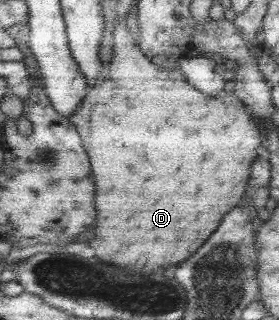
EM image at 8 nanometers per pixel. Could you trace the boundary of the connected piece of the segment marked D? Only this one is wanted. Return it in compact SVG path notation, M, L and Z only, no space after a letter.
M125 19L117 23L115 27L115 42L113 51L113 60L105 76L92 86L86 97L83 99L82 106L74 111L69 120L78 128L79 135L84 141L84 147L88 147L88 155L92 155L92 167L94 167L94 179L96 179L96 209L98 209L98 221L96 221L96 229L92 229L94 239L90 241L90 247L94 249L94 255L106 263L112 263L116 267L122 267L126 271L132 273L140 273L140 275L152 275L152 273L160 273L164 269L176 267L184 261L188 261L192 255L198 253L198 249L206 243L206 239L218 229L218 225L222 223L224 215L230 213L234 207L238 207L238 203L244 199L246 189L251 182L251 169L256 159L260 157L258 153L262 153L260 145L262 145L262 129L258 127L258 123L254 123L252 111L240 101L240 98L230 93L221 93L216 99L210 99L211 95L204 95L198 89L194 89L186 79L182 68L174 71L164 71L164 67L156 67L154 60L147 56L140 46L134 45L134 37L126 27Z

